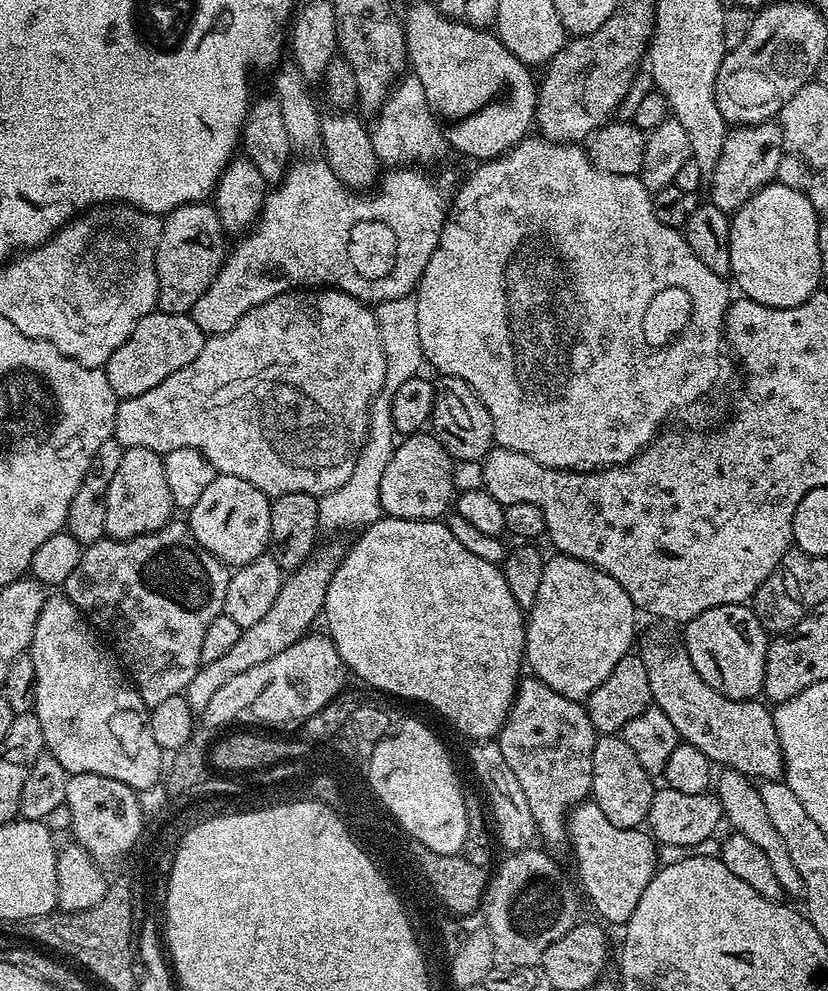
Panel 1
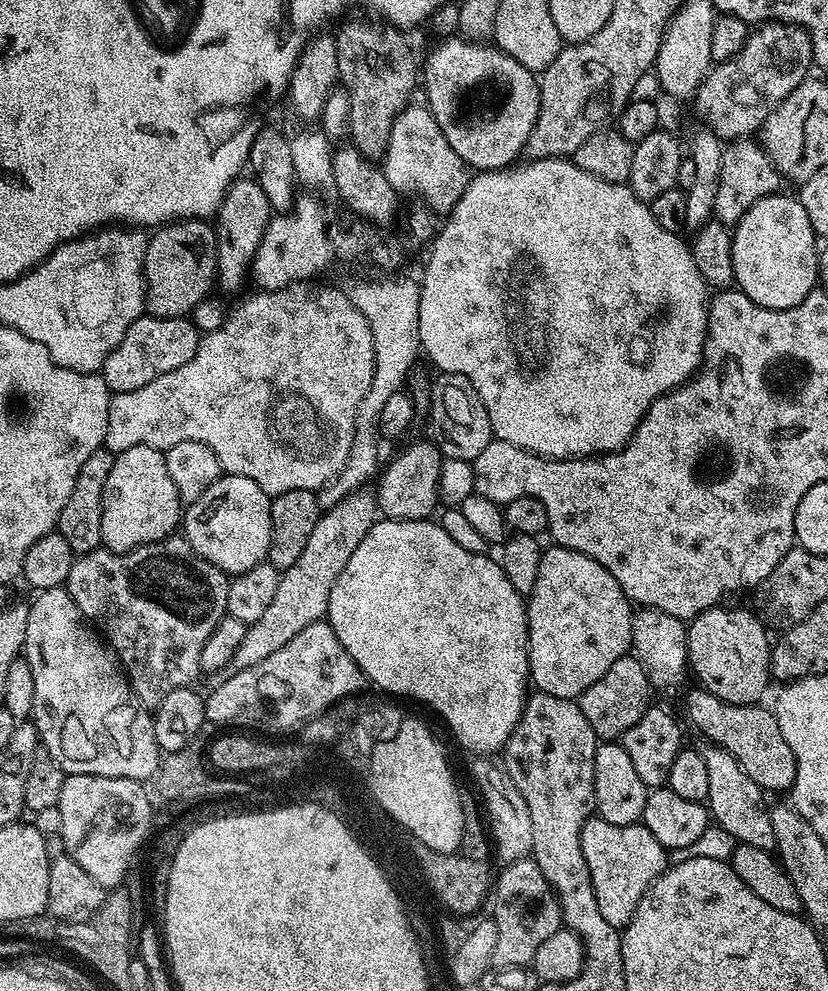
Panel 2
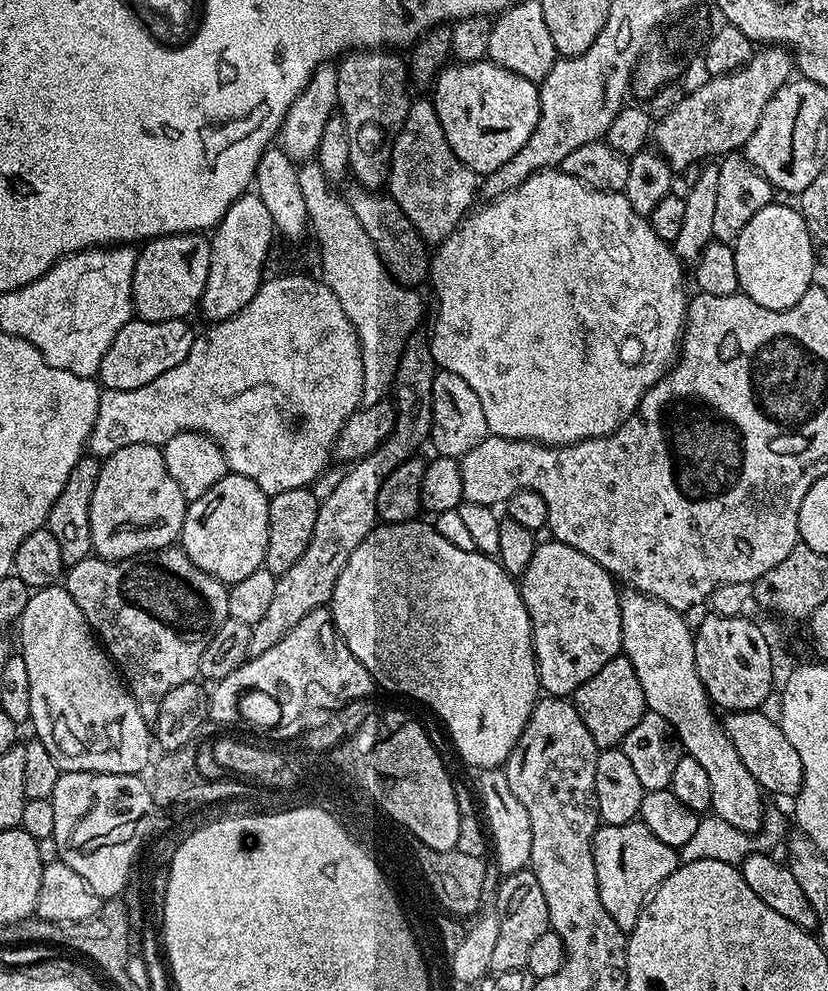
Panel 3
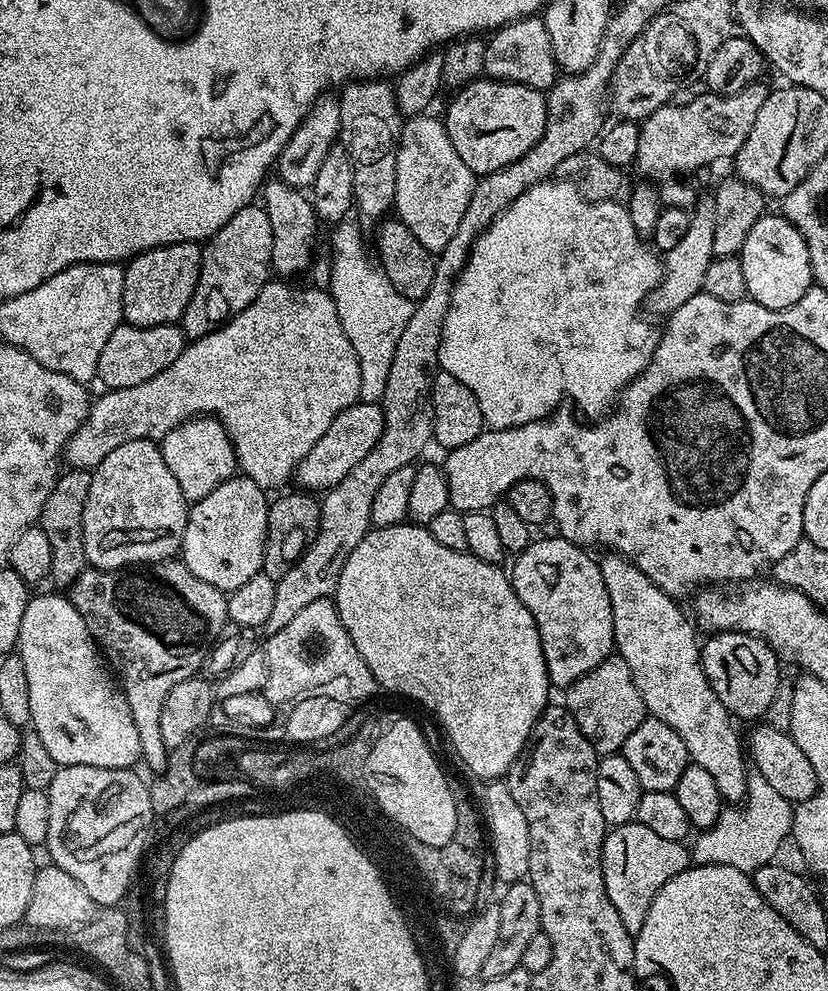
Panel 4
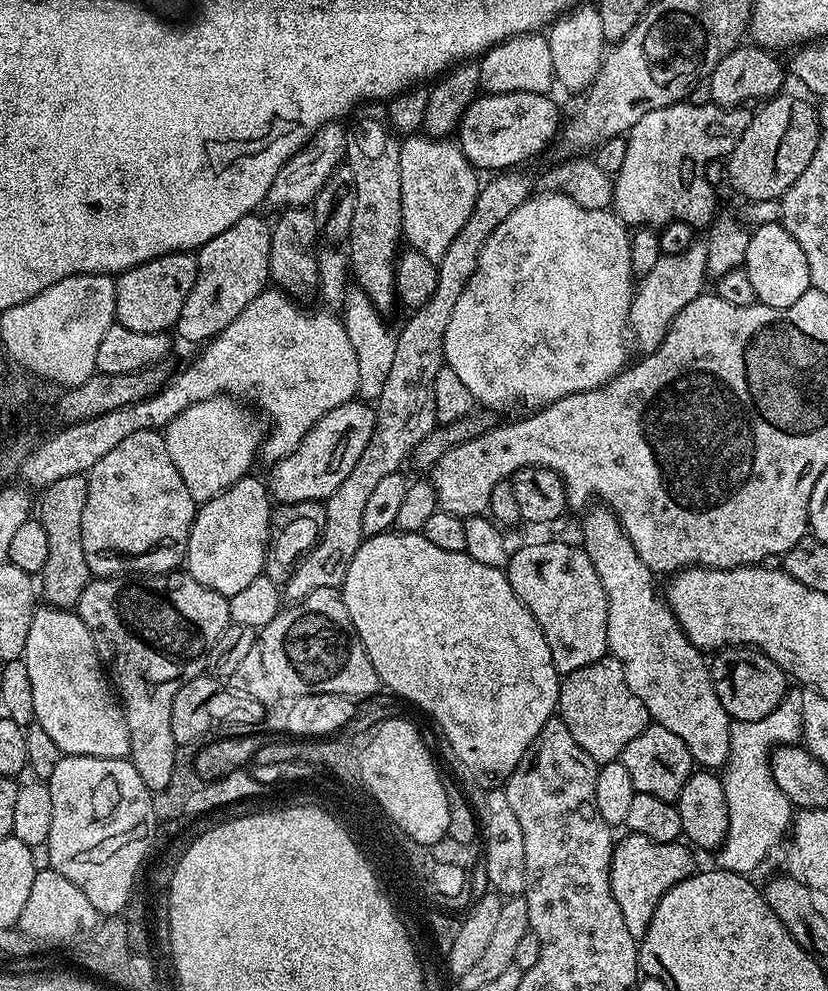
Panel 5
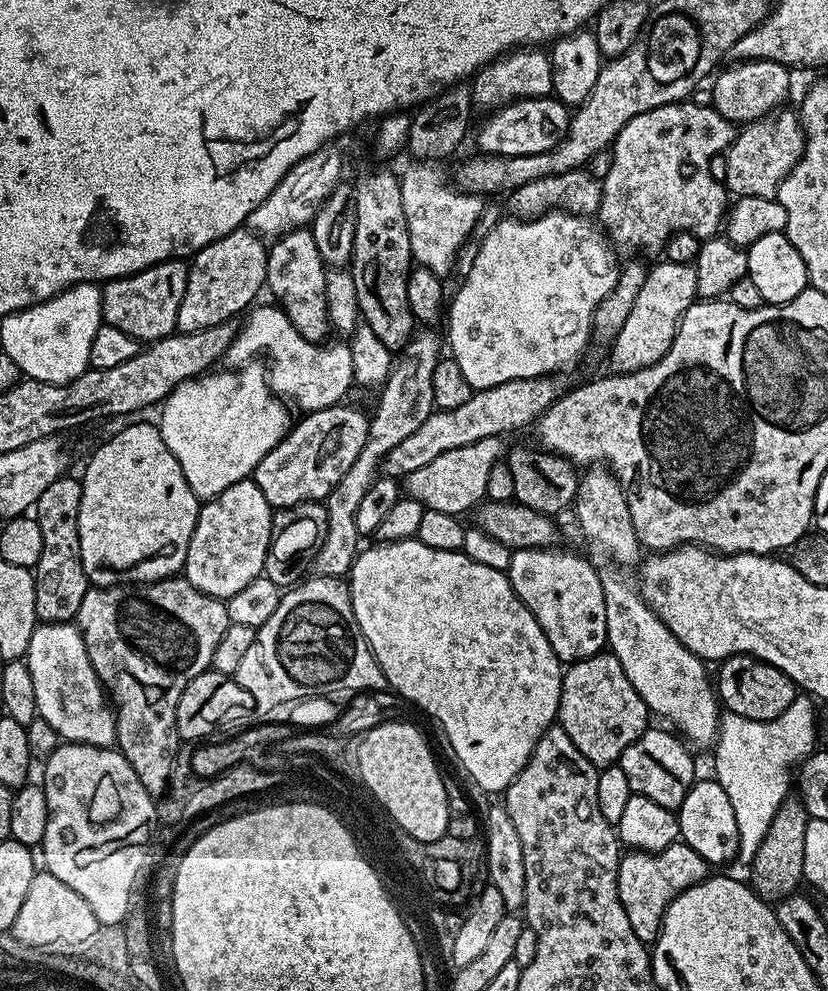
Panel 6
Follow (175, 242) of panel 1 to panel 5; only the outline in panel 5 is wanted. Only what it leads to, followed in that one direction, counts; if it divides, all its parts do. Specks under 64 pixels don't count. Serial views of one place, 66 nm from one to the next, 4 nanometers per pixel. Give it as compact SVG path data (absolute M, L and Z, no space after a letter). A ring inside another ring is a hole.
M171 252L119 273L115 277L116 323L142 334L175 329L178 314L182 314L182 306L186 306L195 277L196 256L190 252Z

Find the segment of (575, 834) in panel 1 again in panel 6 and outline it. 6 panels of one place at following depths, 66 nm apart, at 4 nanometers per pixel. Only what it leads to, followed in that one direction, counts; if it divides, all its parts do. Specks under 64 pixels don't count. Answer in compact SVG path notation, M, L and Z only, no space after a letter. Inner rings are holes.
M677 842L660 852L638 852L628 850L621 855L618 866L618 898L630 918L630 927L643 944L651 945L660 933L664 911L690 886L708 879L710 866L690 846Z

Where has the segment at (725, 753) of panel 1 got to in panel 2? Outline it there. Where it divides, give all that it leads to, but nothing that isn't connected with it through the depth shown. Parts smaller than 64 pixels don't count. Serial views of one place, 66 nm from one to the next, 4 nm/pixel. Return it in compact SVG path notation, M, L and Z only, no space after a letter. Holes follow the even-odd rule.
M693 686L684 700L689 722L708 742L715 747L725 748L765 793L787 793L794 786L796 777L794 750L790 750L786 738L782 738L782 729L778 727L775 711L771 707L760 707L764 706L759 703L731 704L699 686Z

